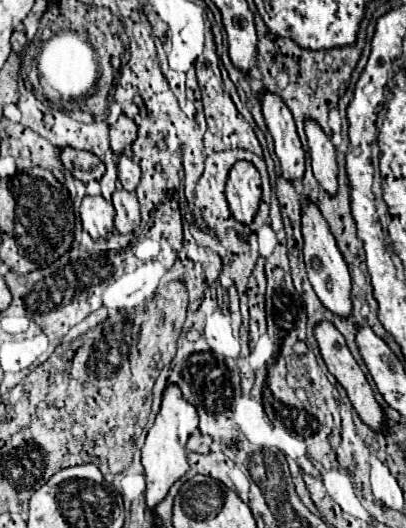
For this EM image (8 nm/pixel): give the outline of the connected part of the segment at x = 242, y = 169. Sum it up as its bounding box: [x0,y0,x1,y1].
[227,161,261,225]

